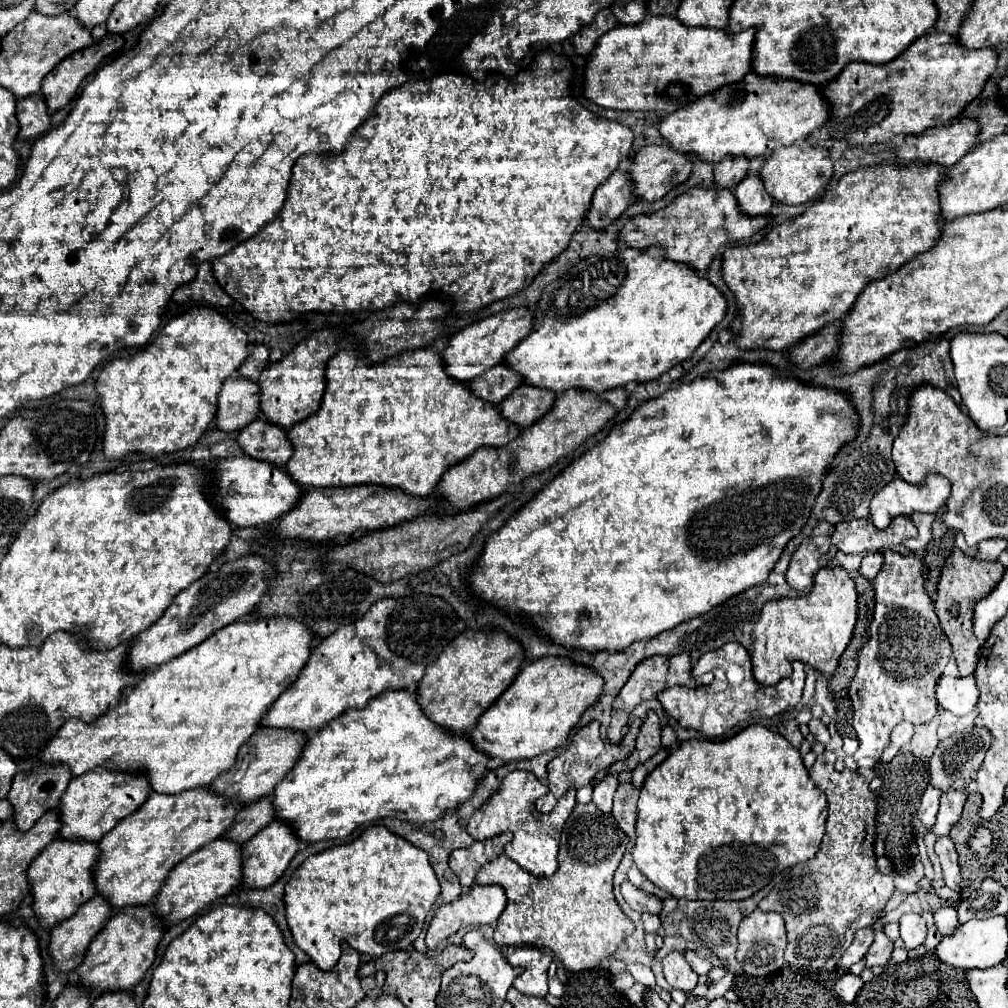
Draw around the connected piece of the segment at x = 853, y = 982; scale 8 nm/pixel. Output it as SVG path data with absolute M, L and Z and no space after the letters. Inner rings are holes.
M846 973L838 979L836 983L836 993L842 997L842 1001L846 1003L852 1003L854 997L858 995L858 991L864 987L864 981L858 977L858 975L852 975L852 973Z

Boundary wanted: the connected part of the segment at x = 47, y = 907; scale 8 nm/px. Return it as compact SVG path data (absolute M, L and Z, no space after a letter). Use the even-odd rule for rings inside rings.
M56 837L30 865L28 879L34 895L34 911L44 927L52 927L76 913L76 909L96 895L94 865L98 863L100 849L92 841L74 841Z

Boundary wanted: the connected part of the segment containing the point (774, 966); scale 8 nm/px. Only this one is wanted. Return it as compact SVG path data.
M754 909L748 917L742 919L738 929L736 959L748 975L760 977L778 971L784 965L784 949L786 949L786 927L780 913L764 913L760 909Z

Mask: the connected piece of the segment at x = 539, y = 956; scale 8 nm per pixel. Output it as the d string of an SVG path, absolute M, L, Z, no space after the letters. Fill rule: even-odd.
M518 947L512 955L508 955L508 963L512 967L524 969L516 977L514 987L524 995L544 997L548 993L546 971L550 961L552 961L552 955L548 951L542 951L536 947Z

